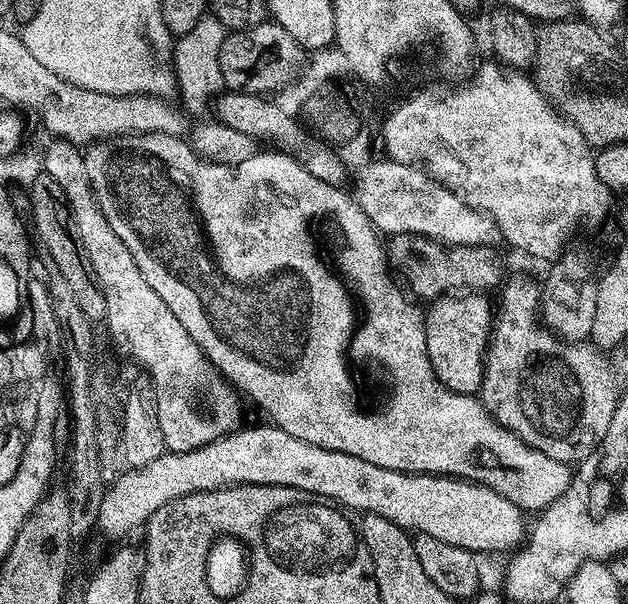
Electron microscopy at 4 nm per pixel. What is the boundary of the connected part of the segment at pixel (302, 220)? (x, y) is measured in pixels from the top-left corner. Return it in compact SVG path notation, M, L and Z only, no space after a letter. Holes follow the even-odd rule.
M136 133L127 135L109 136L107 139L93 140L91 144L83 150L84 163L86 169L86 179L92 188L92 195L96 200L102 215L106 217L106 223L110 225L110 231L118 235L118 239L126 245L126 251L134 255L134 263L138 263L138 271L142 271L142 279L158 291L162 303L174 311L174 316L178 318L178 323L186 327L190 339L198 343L198 347L208 356L210 362L220 376L239 391L245 398L249 397L262 412L267 420L273 425L277 425L286 435L294 435L294 439L306 439L306 443L314 443L314 447L322 447L330 451L342 451L346 455L354 455L360 459L366 459L368 463L374 463L378 467L386 467L394 471L403 473L435 473L446 477L459 477L465 481L474 481L477 485L485 485L498 495L510 499L510 503L517 505L521 511L536 509L542 511L566 487L571 483L574 473L565 462L558 459L550 459L550 455L542 455L542 451L531 449L517 433L511 433L506 427L502 427L489 413L484 402L479 396L471 393L455 393L450 391L434 375L434 367L430 367L430 355L426 355L426 331L424 330L423 308L419 309L406 294L400 290L398 282L392 278L389 256L386 252L385 242L381 234L372 226L370 219L360 210L359 201L348 197L339 185L322 183L322 179L317 179L315 175L310 175L302 163L298 163L290 155L275 151L257 151L250 159L245 159L237 165L216 165L213 161L205 161L193 152L191 144L187 140L183 141L183 136L175 133ZM376 351L382 351L384 357L380 357L382 363L388 365L394 377L394 393L390 395L394 399L394 417L390 421L388 413L390 409L384 409L382 419L386 421L374 421L376 417L366 417L358 411L356 397L350 395L350 401L342 401L340 389L354 391L346 365L334 365L342 367L338 373L342 377L334 377L334 401L332 401L332 381L328 377L328 371L332 369L328 363L328 357L346 357L348 355L372 355Z

